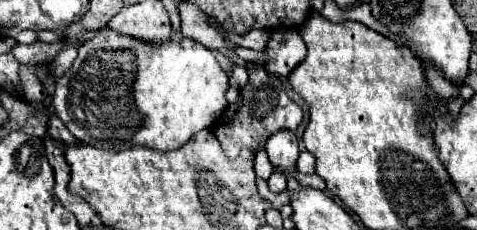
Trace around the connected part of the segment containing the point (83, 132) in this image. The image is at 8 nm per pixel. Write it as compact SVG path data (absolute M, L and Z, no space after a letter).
M105 26L95 38L81 44L73 66L67 70L67 74L57 78L55 92L49 98L55 116L77 140L85 144L105 150L125 150L141 144L165 152L183 146L193 134L209 128L227 108L227 90L227 72L219 66L213 52L203 44L193 42L191 38L185 38L185 44L183 40L147 44Z

